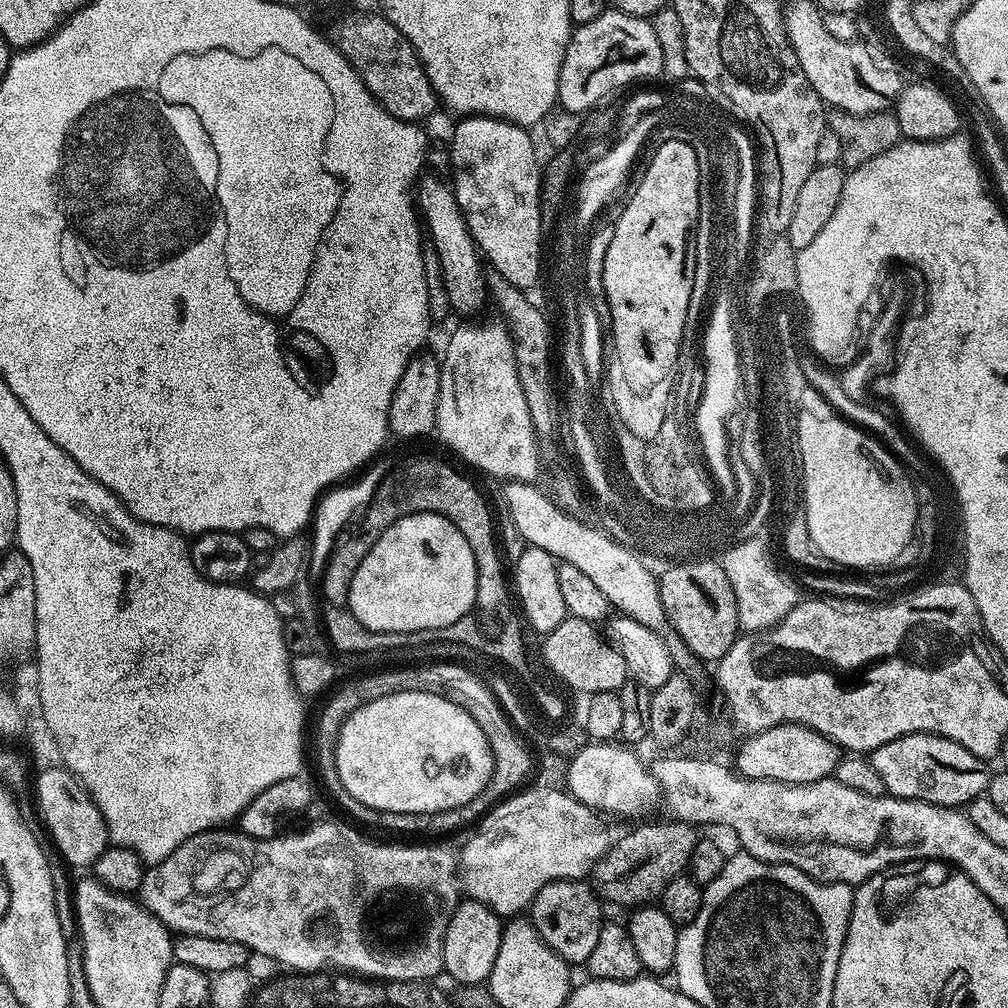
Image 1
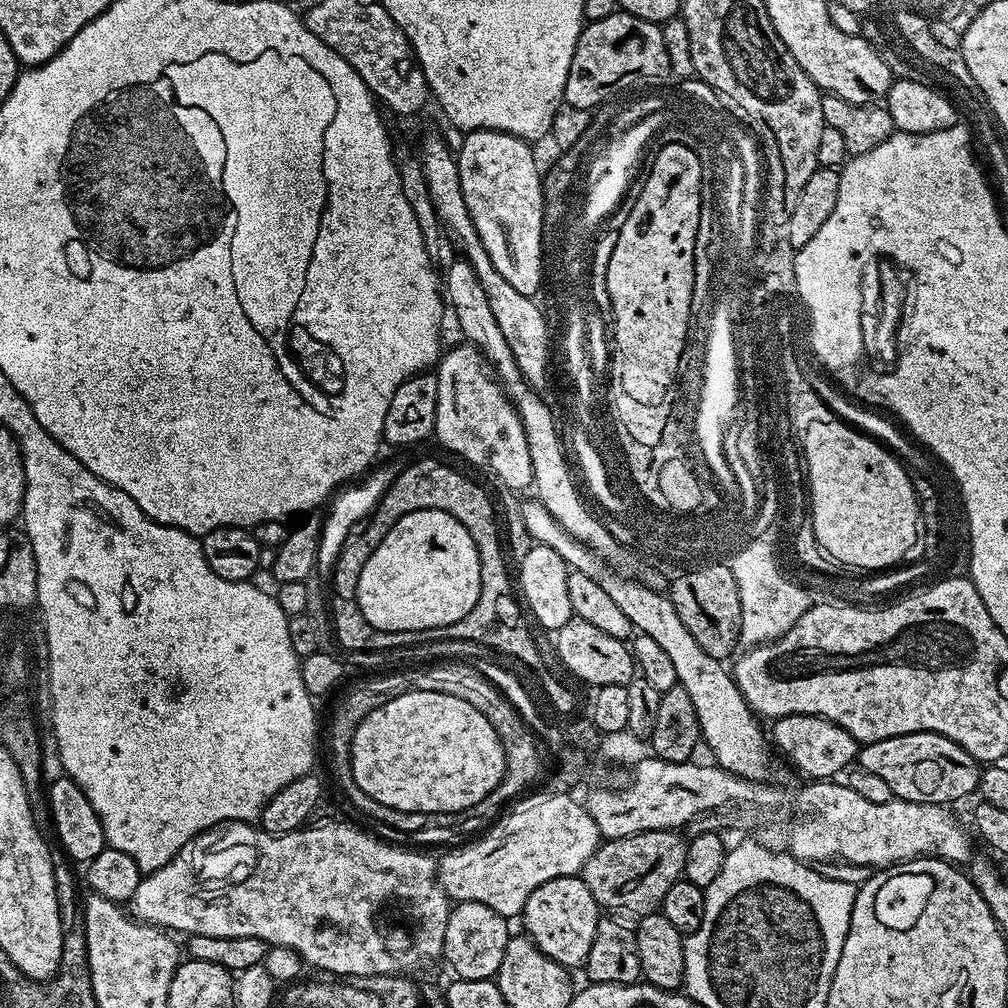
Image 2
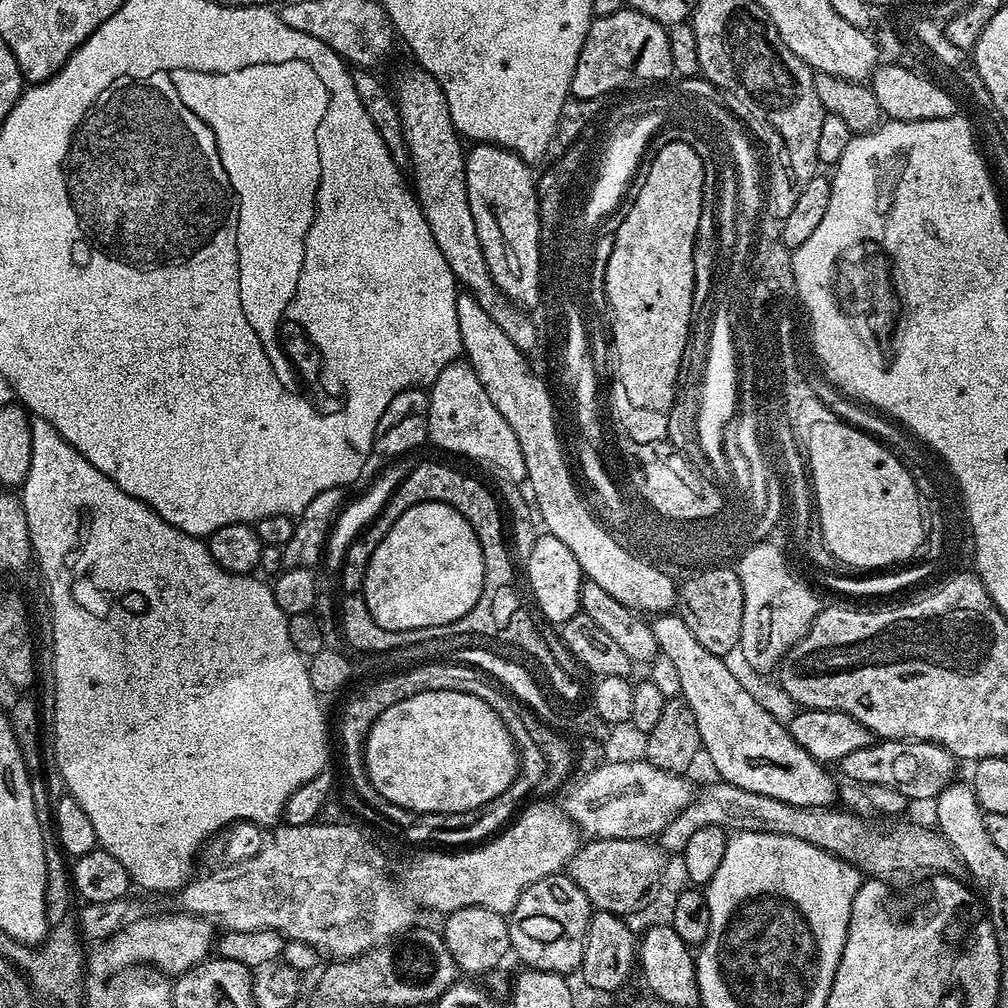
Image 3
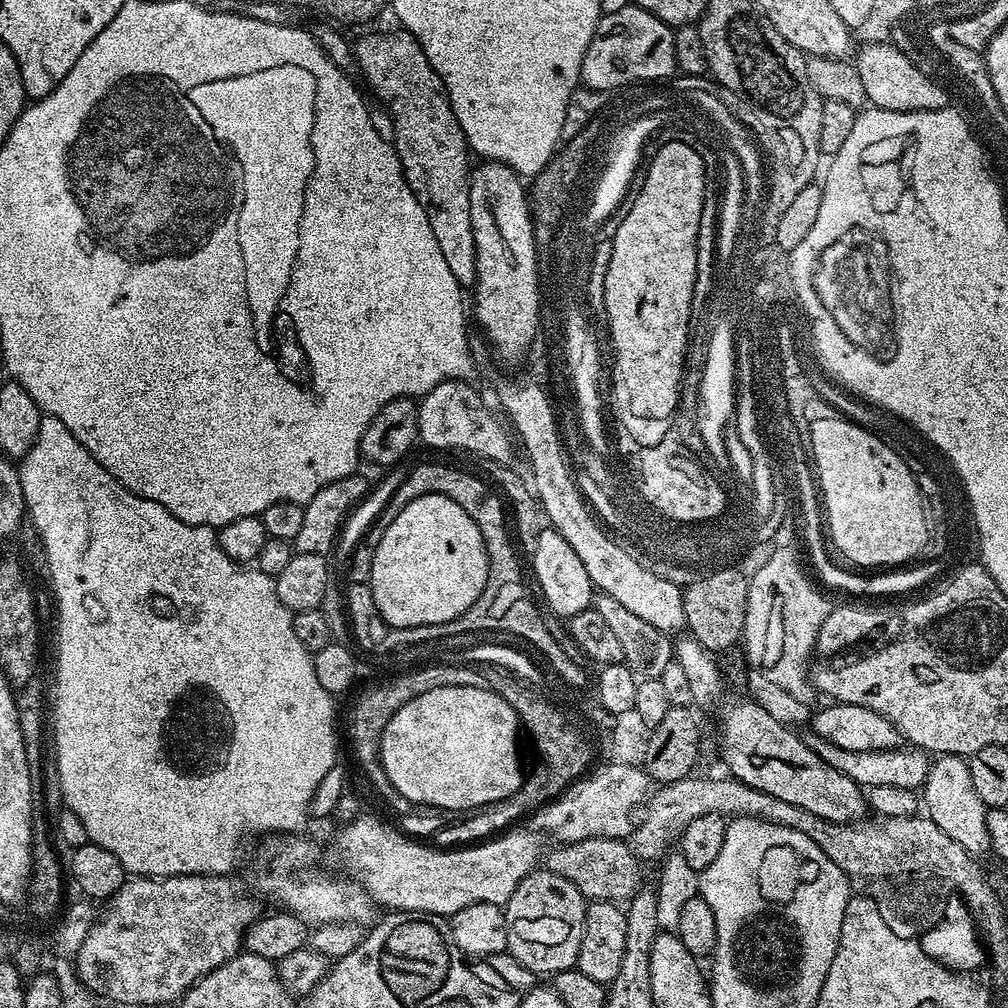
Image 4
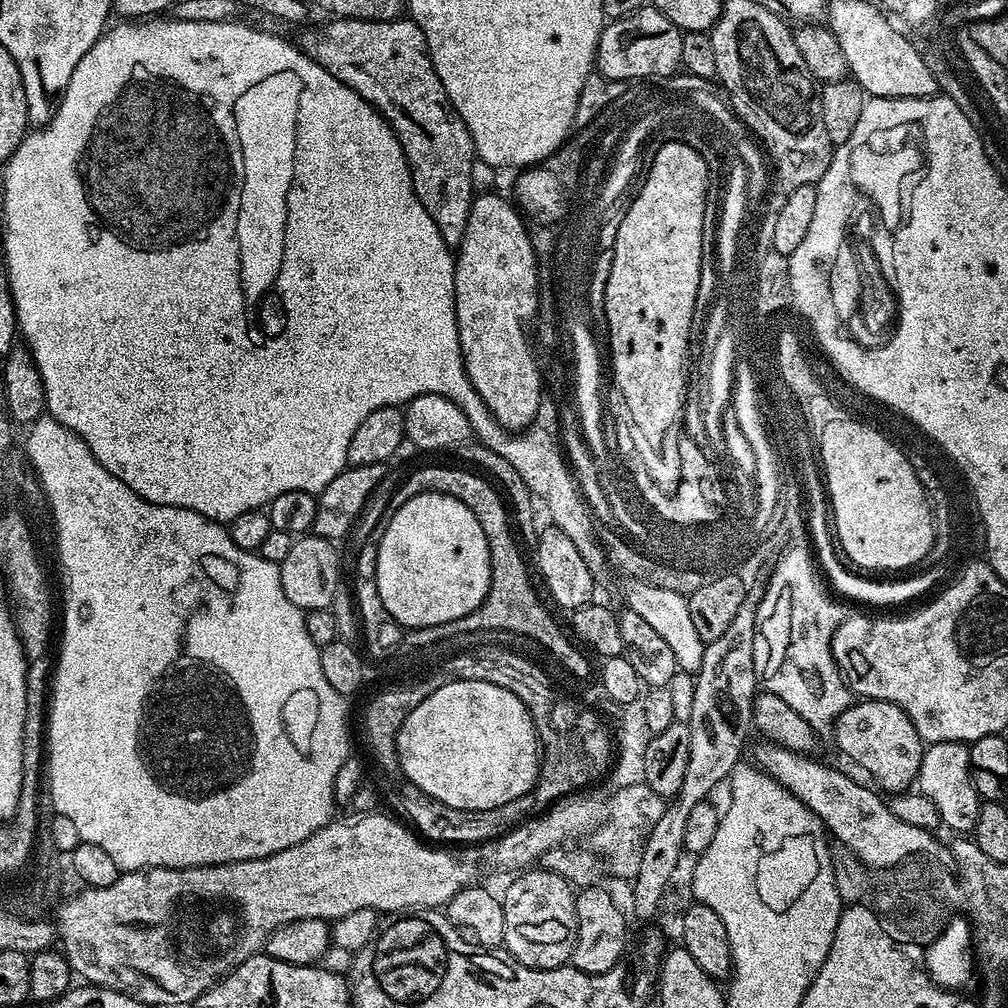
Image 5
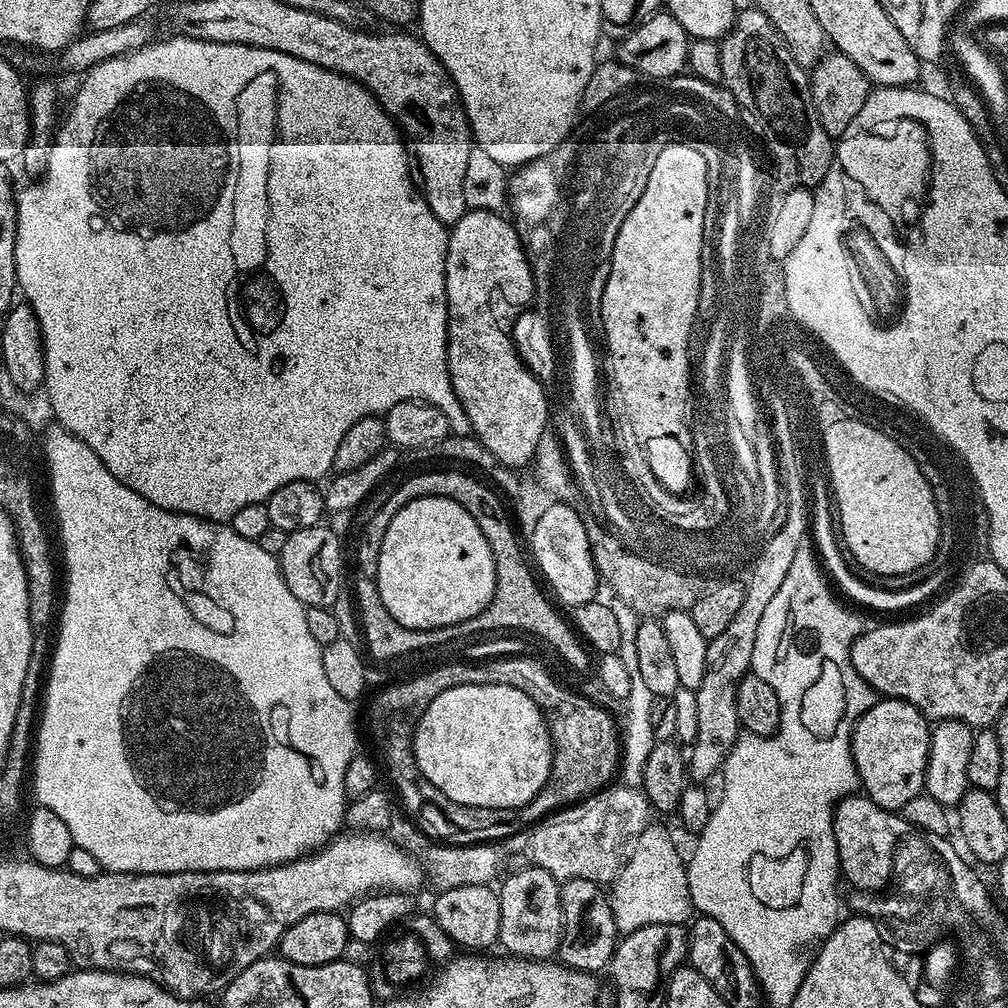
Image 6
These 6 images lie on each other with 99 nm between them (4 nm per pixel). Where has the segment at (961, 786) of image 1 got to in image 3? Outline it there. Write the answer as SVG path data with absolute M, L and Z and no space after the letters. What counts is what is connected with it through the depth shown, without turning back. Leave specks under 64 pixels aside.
M881 739L862 750L854 750L854 754L846 754L846 758L838 761L838 768L844 771L844 776L848 780L853 780L857 786L865 784L877 784L878 786L894 786L902 794L906 794L909 801L928 800L935 801L943 790L945 784L956 772L958 761L951 752L946 751L941 744L934 744L927 740L886 740Z

